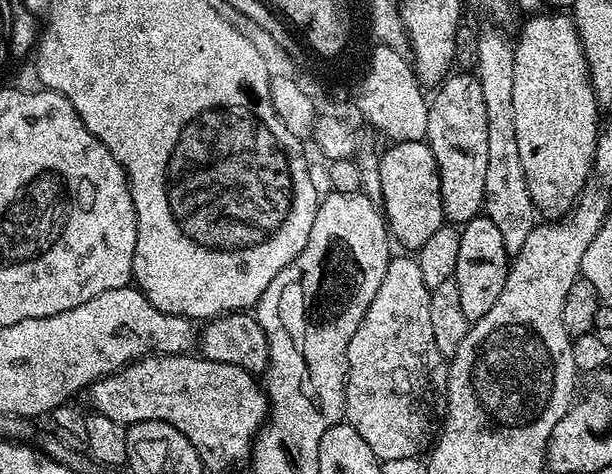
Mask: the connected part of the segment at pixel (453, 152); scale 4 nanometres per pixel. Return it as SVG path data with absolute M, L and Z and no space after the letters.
M456 71L445 77L435 93L436 98L431 98L428 107L428 136L426 140L436 160L436 170L440 176L440 198L442 199L444 216L449 222L463 223L481 216L484 207L484 192L486 191L486 102L482 99L480 78L468 71Z

